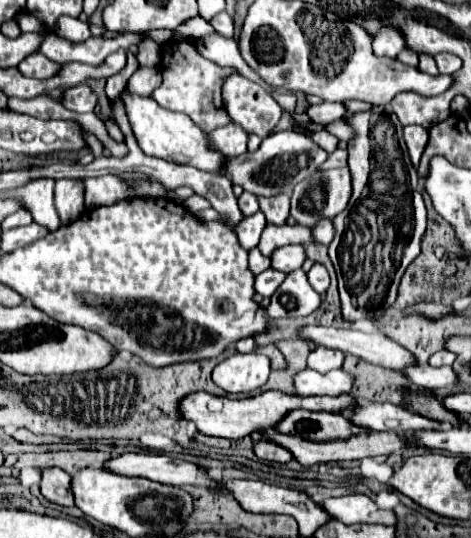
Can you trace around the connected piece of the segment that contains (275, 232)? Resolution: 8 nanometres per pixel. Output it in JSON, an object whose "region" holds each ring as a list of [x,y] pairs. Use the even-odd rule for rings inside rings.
{"region":[[[267,225],[265,231],[261,233],[261,241],[259,241],[259,251],[263,255],[271,255],[275,249],[283,247],[283,245],[291,245],[291,243],[299,243],[299,245],[309,245],[311,243],[311,229],[303,227],[303,225]]]}

